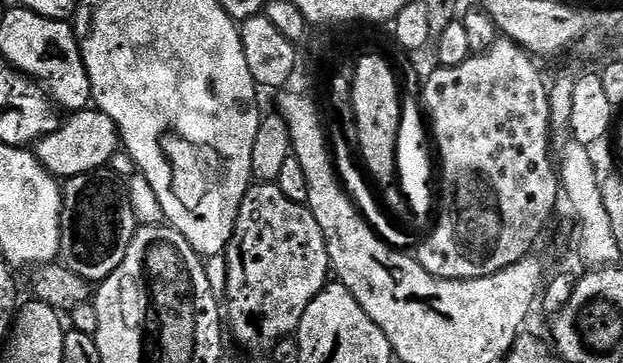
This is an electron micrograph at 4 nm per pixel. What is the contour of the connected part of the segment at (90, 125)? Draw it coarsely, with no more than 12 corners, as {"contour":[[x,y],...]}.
{"contour":[[95,107],[65,116],[35,155],[57,179],[103,170],[120,132]]}

